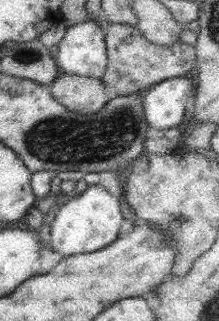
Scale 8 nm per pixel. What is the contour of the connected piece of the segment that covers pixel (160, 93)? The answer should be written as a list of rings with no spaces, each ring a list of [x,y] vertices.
[[[170,77],[152,84],[143,92],[144,115],[150,129],[176,128],[184,117],[186,101],[196,95],[195,80]]]

